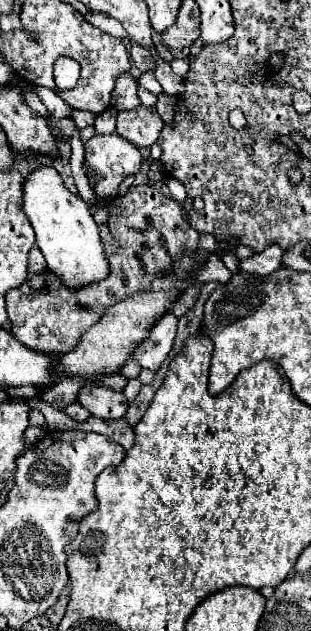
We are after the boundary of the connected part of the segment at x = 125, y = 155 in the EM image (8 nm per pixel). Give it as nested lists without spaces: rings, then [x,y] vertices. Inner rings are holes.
[[[94,135],[86,141],[86,167],[98,199],[116,197],[120,183],[142,167],[142,153],[130,141],[112,135]]]

